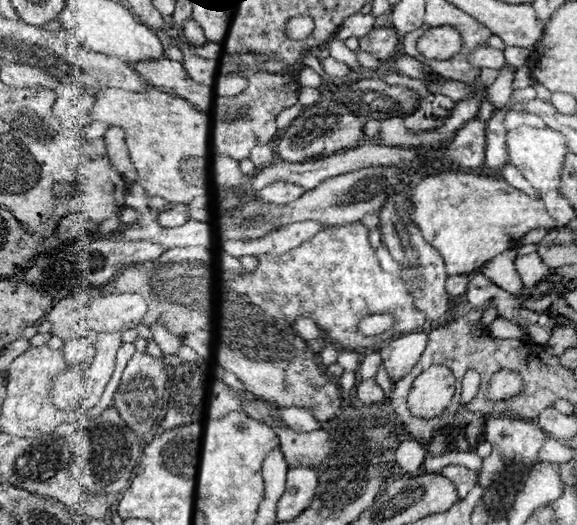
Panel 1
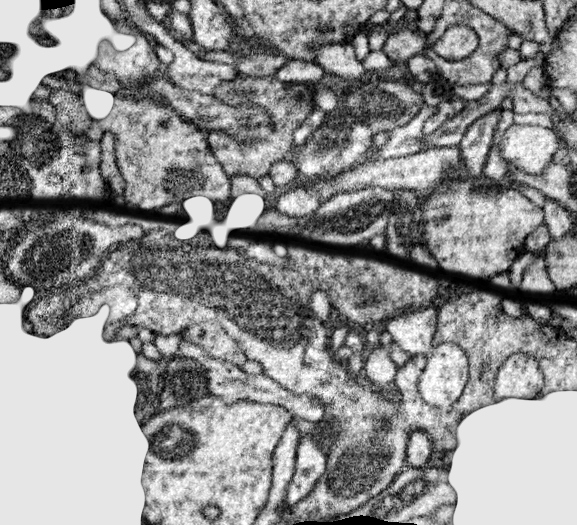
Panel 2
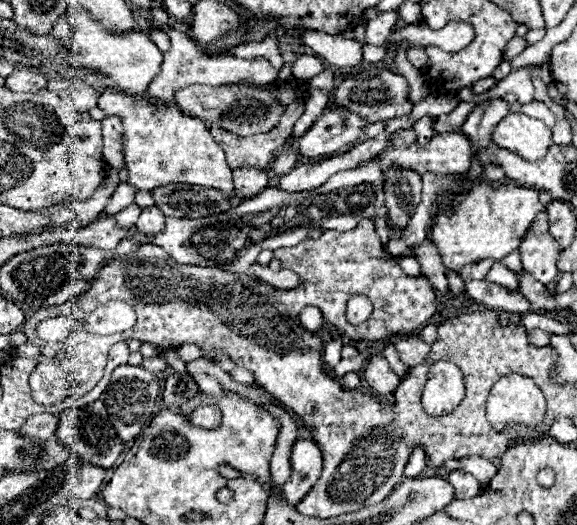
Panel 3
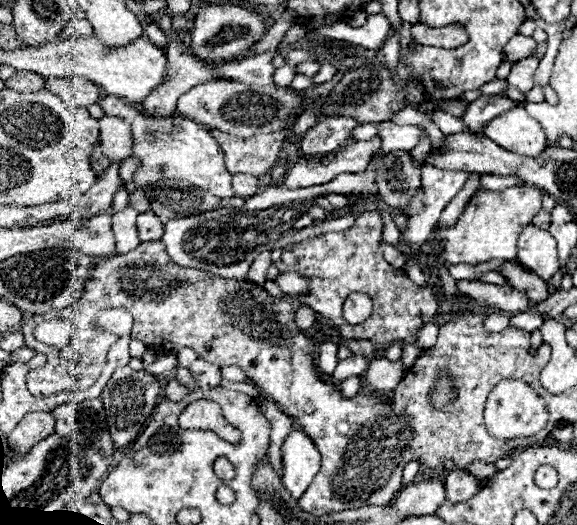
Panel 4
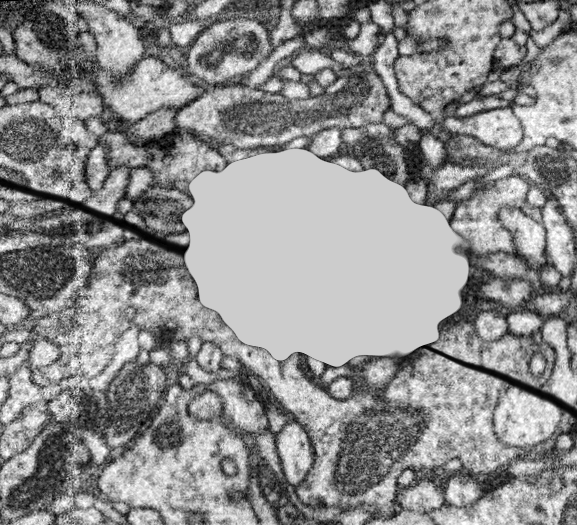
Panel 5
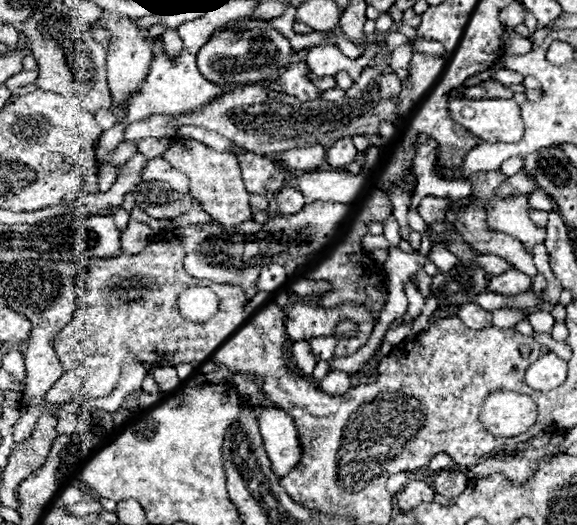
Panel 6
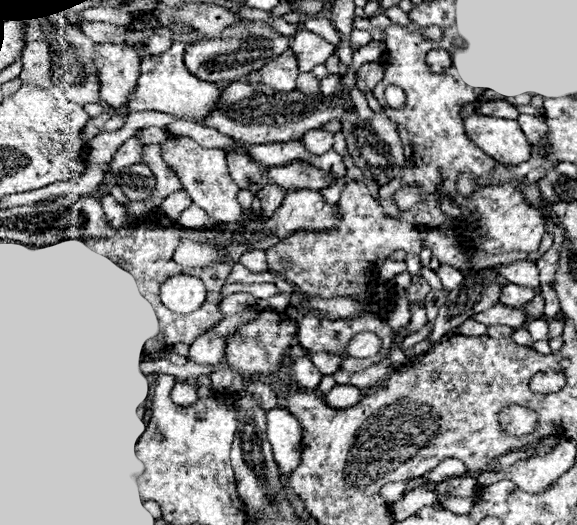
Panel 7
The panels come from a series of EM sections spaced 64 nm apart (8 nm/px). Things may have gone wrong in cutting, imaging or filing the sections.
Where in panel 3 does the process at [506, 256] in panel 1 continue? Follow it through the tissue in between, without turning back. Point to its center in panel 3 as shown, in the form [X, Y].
[498, 274]

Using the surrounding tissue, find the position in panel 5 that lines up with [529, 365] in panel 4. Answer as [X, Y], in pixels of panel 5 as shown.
[533, 379]

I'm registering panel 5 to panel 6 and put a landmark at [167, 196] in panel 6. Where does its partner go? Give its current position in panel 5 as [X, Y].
[159, 203]

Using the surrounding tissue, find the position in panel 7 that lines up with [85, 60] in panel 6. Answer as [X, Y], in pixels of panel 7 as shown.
[70, 53]

